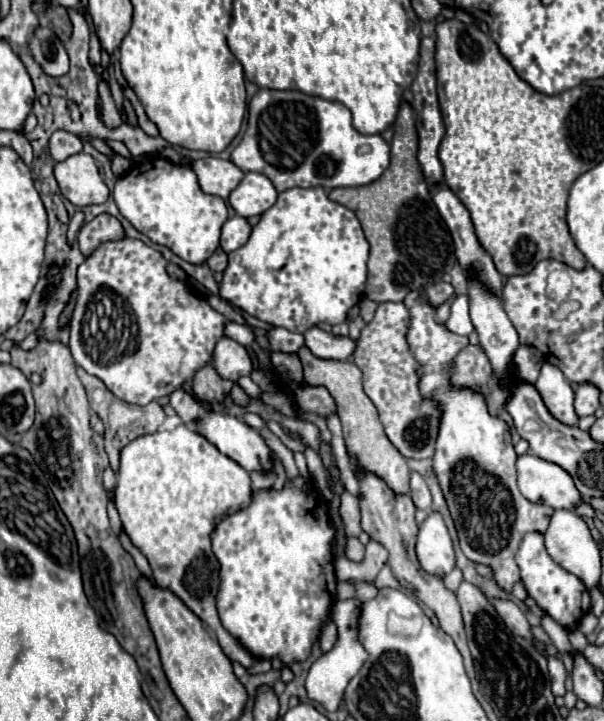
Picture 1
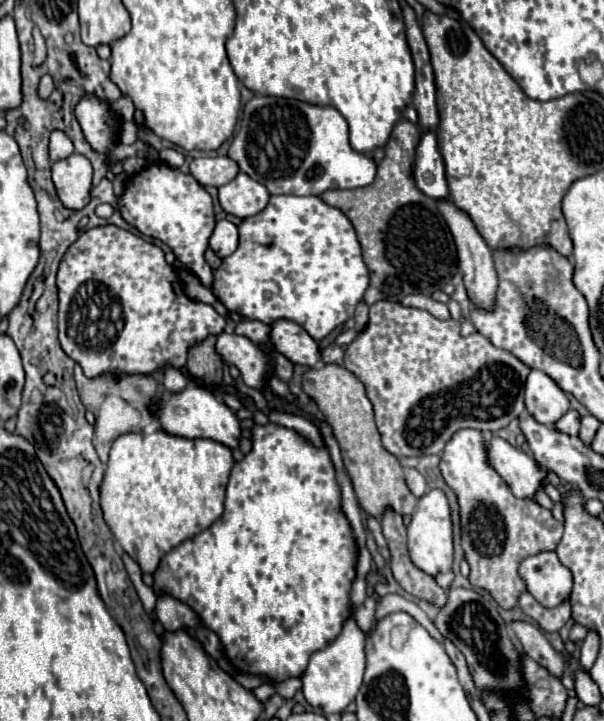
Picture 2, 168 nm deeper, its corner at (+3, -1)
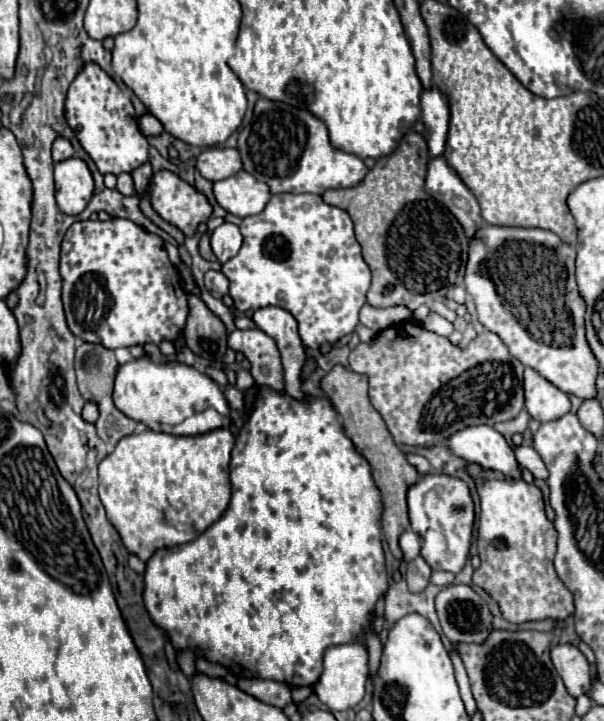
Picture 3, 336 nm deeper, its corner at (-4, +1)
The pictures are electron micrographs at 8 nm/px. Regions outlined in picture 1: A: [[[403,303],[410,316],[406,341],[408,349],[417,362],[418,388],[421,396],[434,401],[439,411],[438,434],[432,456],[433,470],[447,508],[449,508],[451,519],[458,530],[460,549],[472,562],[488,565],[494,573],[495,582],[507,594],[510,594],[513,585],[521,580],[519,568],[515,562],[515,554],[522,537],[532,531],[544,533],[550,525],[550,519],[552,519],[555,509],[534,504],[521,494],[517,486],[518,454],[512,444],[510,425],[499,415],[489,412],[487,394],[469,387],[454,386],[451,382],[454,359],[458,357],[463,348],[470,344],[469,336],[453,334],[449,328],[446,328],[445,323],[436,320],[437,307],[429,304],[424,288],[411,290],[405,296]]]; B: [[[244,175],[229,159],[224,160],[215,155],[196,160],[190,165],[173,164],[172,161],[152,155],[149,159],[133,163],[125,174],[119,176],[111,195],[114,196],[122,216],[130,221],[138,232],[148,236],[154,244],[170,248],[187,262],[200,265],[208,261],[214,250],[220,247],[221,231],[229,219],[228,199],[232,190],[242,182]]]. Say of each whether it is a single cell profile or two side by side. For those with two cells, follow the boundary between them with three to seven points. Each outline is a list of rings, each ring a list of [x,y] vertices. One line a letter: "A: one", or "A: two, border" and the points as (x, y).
A: one
B: two, border (190, 164), (199, 187), (206, 193), (219, 195), (227, 201)

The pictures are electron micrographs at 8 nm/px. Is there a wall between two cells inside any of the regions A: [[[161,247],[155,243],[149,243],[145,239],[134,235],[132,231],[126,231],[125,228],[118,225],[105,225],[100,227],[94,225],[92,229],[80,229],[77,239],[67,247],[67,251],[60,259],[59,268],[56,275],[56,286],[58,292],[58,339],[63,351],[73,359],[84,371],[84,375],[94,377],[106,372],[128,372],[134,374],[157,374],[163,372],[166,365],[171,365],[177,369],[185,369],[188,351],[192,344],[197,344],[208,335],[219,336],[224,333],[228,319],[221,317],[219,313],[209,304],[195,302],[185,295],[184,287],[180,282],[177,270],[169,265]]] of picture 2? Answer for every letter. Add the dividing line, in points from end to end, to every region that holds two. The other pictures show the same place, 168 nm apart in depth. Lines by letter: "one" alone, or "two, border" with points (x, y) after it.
A: one

